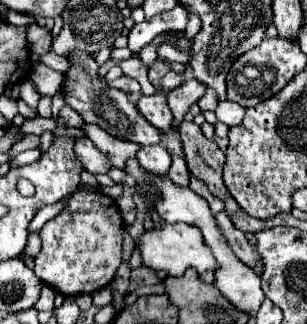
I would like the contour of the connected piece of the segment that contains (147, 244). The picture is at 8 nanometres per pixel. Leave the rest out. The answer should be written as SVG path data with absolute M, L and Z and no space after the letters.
M172 223L172 225L162 225L160 229L144 231L138 239L138 251L142 257L142 265L146 269L152 269L156 273L166 271L172 277L180 277L188 267L194 267L198 273L216 269L216 261L210 249L202 243L200 229L186 223Z

